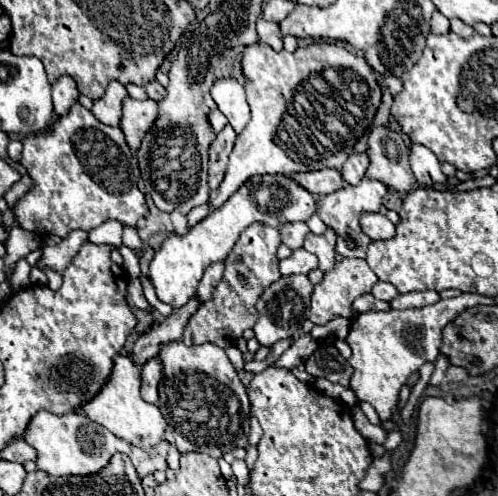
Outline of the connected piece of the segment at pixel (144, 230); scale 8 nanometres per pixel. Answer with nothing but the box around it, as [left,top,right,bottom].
[138,204,172,240]

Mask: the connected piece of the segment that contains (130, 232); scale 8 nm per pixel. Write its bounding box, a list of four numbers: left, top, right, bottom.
[122,226,142,250]

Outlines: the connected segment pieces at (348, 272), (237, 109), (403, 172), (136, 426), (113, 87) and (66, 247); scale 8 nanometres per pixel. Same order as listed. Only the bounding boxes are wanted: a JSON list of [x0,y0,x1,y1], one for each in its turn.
[[310,258,378,324],[210,78,250,134],[366,128,414,194],[82,354,166,450],[92,80,128,126],[40,230,88,272]]

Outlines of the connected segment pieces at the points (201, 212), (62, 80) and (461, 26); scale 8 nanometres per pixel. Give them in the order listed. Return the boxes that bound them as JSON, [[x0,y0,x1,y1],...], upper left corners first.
[[188,203,210,228],[52,76,80,116],[450,18,474,38]]

